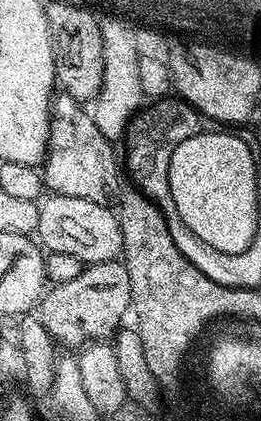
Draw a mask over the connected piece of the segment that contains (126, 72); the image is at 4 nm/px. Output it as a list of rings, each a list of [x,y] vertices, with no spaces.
[[[107,21],[102,24],[103,48],[105,49],[105,73],[99,94],[93,100],[95,122],[105,125],[105,134],[112,141],[122,140],[127,133],[131,118],[144,106],[145,96],[141,89],[141,77],[137,65],[141,58],[140,36],[134,26],[123,21]]]

